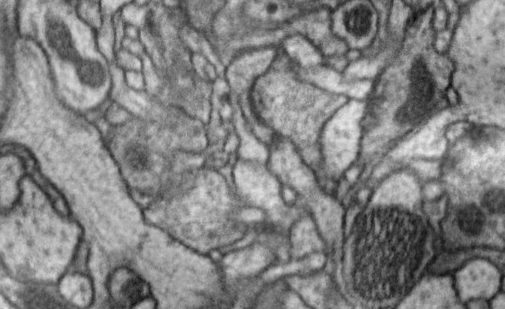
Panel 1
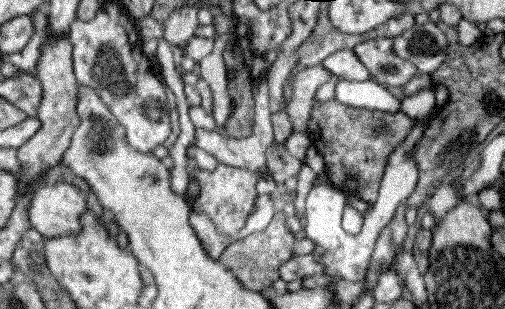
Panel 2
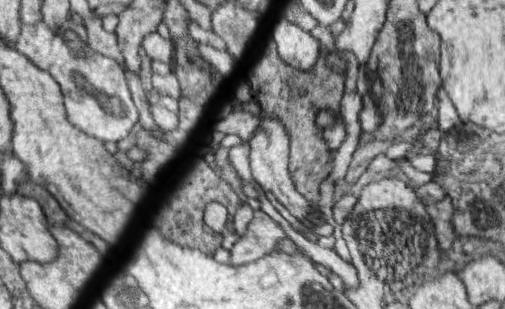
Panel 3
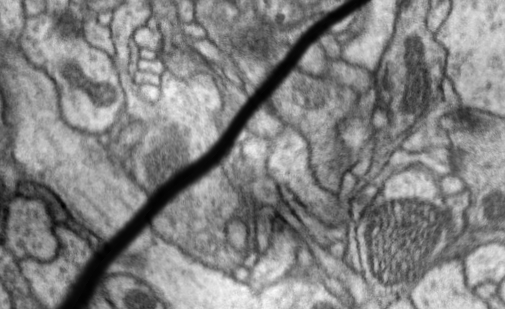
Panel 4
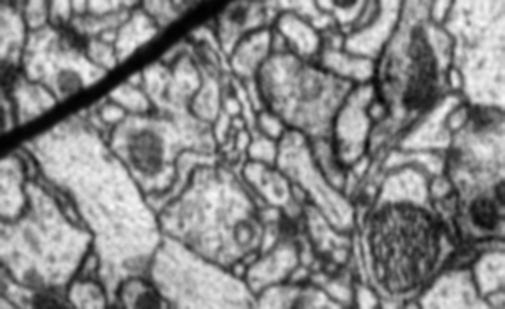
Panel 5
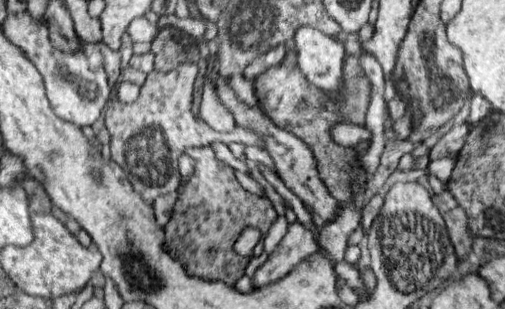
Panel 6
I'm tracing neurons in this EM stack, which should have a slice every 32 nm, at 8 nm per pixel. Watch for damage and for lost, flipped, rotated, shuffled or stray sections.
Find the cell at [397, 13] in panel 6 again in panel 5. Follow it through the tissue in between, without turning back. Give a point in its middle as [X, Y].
[371, 42]

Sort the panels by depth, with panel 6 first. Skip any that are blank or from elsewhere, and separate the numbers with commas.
6, 3, 4, 5, 1, 2

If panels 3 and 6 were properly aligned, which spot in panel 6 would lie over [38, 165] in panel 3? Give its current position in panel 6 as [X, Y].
[28, 158]

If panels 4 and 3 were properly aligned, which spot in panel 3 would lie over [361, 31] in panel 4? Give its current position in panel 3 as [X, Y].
[352, 21]

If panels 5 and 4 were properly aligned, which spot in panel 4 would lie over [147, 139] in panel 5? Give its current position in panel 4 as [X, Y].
[172, 164]

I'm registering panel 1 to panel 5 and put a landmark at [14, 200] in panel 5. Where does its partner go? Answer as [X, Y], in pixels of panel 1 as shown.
[7, 194]

